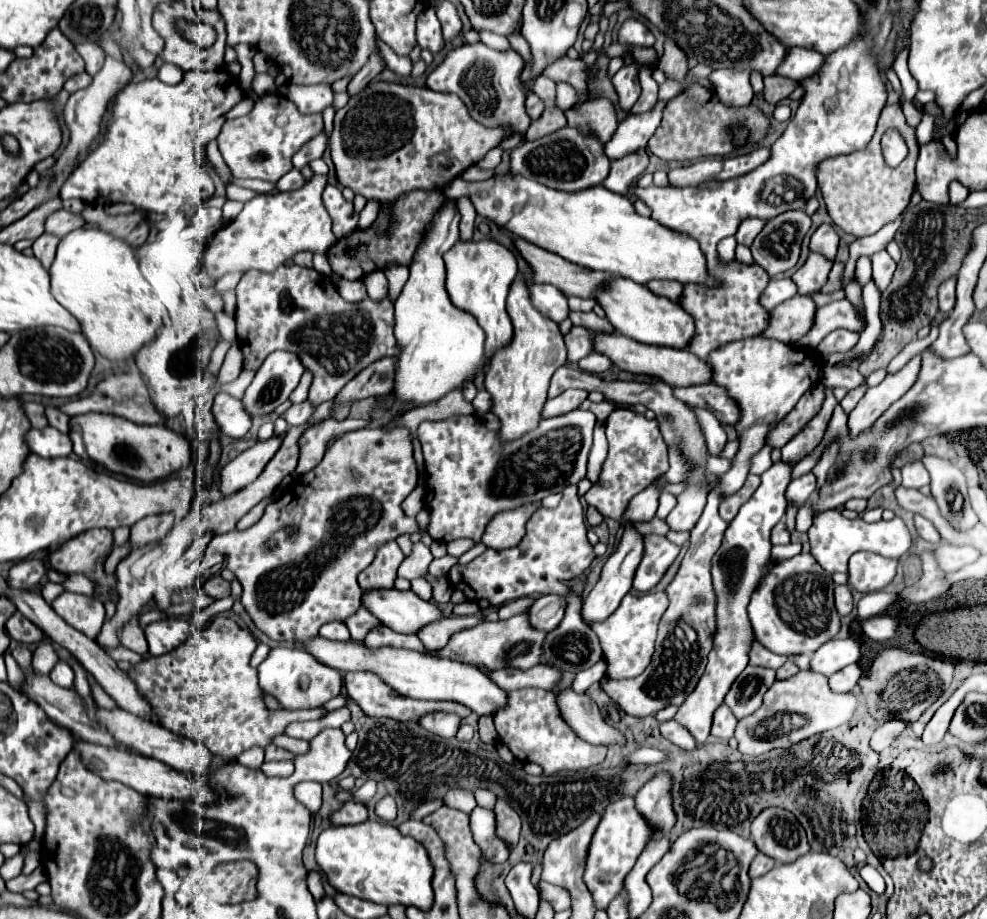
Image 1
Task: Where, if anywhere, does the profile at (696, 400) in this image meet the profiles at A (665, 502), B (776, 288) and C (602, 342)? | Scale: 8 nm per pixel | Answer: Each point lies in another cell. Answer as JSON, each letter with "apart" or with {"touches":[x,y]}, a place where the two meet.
{"A":"apart","B":"apart","C":{"touches":[693,385]}}

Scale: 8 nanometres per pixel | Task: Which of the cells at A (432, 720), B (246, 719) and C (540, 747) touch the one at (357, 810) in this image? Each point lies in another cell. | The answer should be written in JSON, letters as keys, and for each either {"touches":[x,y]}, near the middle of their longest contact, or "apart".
{"A":"apart","B":"apart","C":"apart"}

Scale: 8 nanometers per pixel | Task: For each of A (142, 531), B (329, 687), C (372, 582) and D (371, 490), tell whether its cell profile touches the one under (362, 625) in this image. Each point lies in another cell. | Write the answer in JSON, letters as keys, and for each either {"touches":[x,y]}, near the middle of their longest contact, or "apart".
{"A":"apart","B":"apart","C":"apart","D":{"touches":[352,614]}}

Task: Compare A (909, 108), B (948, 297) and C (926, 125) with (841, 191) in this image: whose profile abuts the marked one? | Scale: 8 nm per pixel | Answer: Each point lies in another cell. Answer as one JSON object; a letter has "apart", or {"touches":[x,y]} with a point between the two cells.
{"A":{"touches":[905,119]},"B":"apart","C":{"touches":[916,138]}}

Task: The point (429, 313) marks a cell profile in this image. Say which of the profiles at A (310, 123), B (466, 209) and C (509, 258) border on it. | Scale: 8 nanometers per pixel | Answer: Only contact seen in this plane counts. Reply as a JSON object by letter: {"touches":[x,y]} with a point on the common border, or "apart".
{"A":"apart","B":{"touches":[459,219]},"C":{"touches":[459,307]}}

